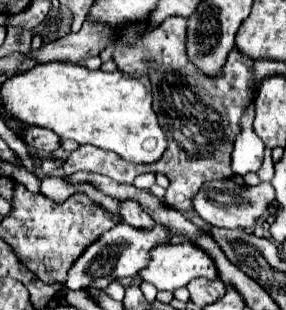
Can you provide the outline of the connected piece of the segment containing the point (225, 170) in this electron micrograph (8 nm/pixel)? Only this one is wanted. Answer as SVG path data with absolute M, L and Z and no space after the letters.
M169 18L161 26L157 26L153 32L145 34L143 40L139 40L133 46L117 46L113 48L113 62L119 66L119 70L127 74L147 74L153 84L153 110L159 116L159 124L163 132L169 136L165 156L153 164L129 164L127 160L121 160L121 156L113 156L113 152L105 152L101 148L93 146L79 146L75 152L69 154L69 158L63 164L63 174L75 174L75 172L95 172L113 178L115 182L121 184L133 184L133 178L145 172L159 172L169 178L169 188L165 194L165 202L177 210L189 210L191 208L191 198L197 188L205 180L225 180L233 172L229 170L229 160L231 160L231 150L233 150L233 140L237 136L237 118L241 118L241 108L249 104L249 92L245 92L245 80L249 80L249 64L253 60L249 56L243 56L239 50L233 50L229 54L229 60L225 68L221 70L221 76L217 80L205 80L189 60L185 60L185 18Z

